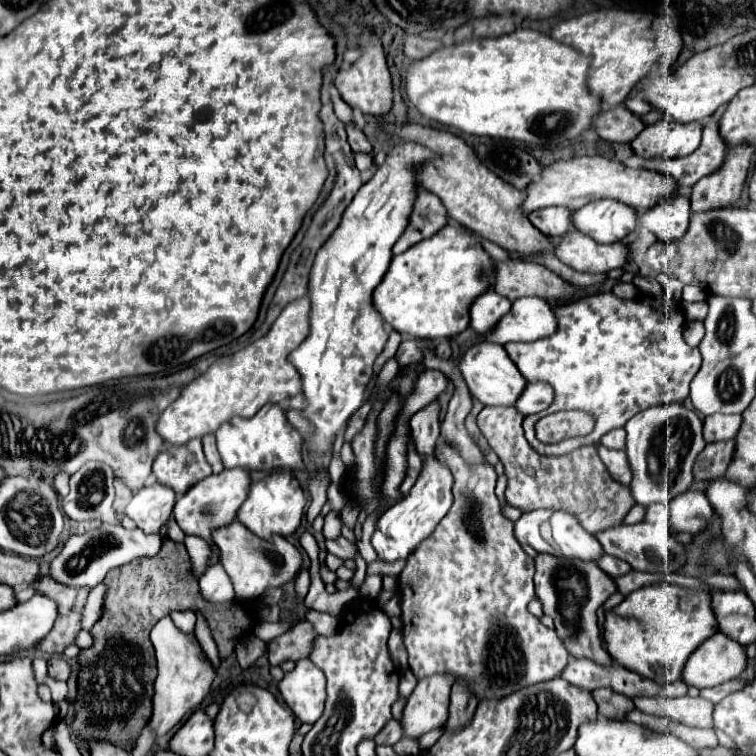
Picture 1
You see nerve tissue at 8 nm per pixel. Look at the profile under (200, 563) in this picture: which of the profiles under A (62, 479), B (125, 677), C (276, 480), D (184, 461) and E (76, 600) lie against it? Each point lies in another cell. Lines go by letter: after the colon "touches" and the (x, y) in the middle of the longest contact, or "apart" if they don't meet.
A: apart
B: touches (190, 561)
C: apart
D: apart
E: apart

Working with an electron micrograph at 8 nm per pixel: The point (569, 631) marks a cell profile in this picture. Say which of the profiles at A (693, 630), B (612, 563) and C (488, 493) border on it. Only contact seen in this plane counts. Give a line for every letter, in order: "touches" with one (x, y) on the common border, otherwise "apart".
A: touches (605, 648)
B: touches (604, 571)
C: touches (562, 642)

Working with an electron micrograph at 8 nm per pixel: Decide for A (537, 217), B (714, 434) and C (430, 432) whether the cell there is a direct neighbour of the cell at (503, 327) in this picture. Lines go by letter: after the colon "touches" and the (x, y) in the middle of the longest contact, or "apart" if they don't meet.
A: apart
B: apart
C: apart

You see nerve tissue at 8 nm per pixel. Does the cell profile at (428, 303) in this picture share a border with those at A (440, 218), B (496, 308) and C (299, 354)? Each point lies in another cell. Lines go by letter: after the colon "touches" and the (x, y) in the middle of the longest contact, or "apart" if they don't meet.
A: touches (421, 240)
B: touches (473, 302)
C: touches (373, 294)

